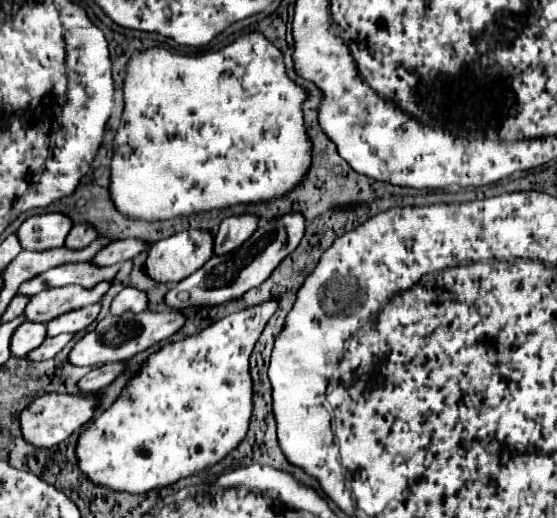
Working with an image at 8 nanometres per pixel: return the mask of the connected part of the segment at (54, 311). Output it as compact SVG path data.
M98 282L94 288L82 288L82 286L64 286L64 288L50 288L42 294L36 294L30 298L26 306L26 318L32 322L48 324L50 320L90 304L96 304L102 300L102 296L110 290L112 282Z

